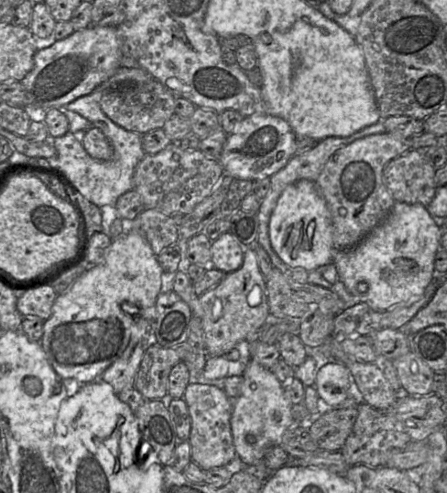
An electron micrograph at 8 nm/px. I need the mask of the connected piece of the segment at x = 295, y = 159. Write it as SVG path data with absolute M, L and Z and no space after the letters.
M380 119L377 123L374 125L368 126L353 135L345 138L340 138L340 137L328 137L322 141L319 141L319 143L316 145L316 147L312 148L311 150L300 154L300 155L293 155L289 162L277 173L272 175L270 179L270 189L267 193L267 195L262 199L261 201L261 206L259 211L257 212L257 218L258 218L258 227L259 227L259 232L258 232L258 237L257 237L257 242L258 244L264 248L264 250L267 252L269 255L271 262L273 266L277 269L279 269L285 276L290 277L289 271L291 269L284 263L282 262L278 257L275 256L272 250L271 242L270 242L270 237L269 237L269 221L271 218L271 214L273 210L276 207L277 201L284 191L284 189L292 184L295 183L299 180L305 179L309 180L311 182L316 182L323 171L326 163L328 162L329 158L333 153L335 153L337 150L341 149L342 147L354 142L357 139L364 138L369 135L373 134L381 134L386 132L385 126L384 126L384 119Z

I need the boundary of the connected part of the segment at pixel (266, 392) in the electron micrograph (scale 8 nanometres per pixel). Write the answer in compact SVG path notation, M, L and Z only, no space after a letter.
M251 359L242 374L240 395L232 400L233 409L230 425L236 457L246 465L262 463L266 450L271 446L281 446L284 433L289 428L295 426L293 404L285 396L284 385L276 378L270 369L264 368Z

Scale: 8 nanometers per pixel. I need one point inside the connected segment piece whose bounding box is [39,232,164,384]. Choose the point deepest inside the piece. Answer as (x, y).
(87, 330)

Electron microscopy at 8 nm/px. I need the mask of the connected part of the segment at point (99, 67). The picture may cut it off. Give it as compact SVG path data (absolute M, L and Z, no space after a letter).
M89 26L74 31L70 36L55 41L49 47L37 50L33 57L32 70L20 81L27 93L27 106L24 109L30 110L31 121L44 121L44 112L46 110L65 108L75 99L90 94L102 84L107 84L118 70L120 59L123 57L122 44L116 28L111 26Z

